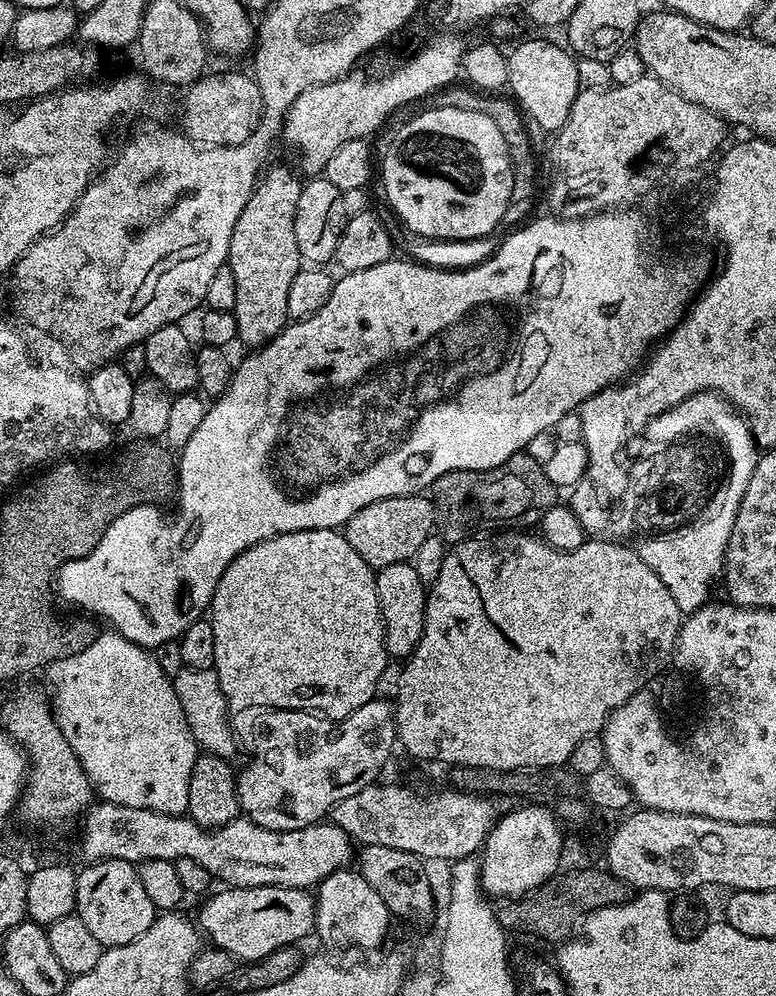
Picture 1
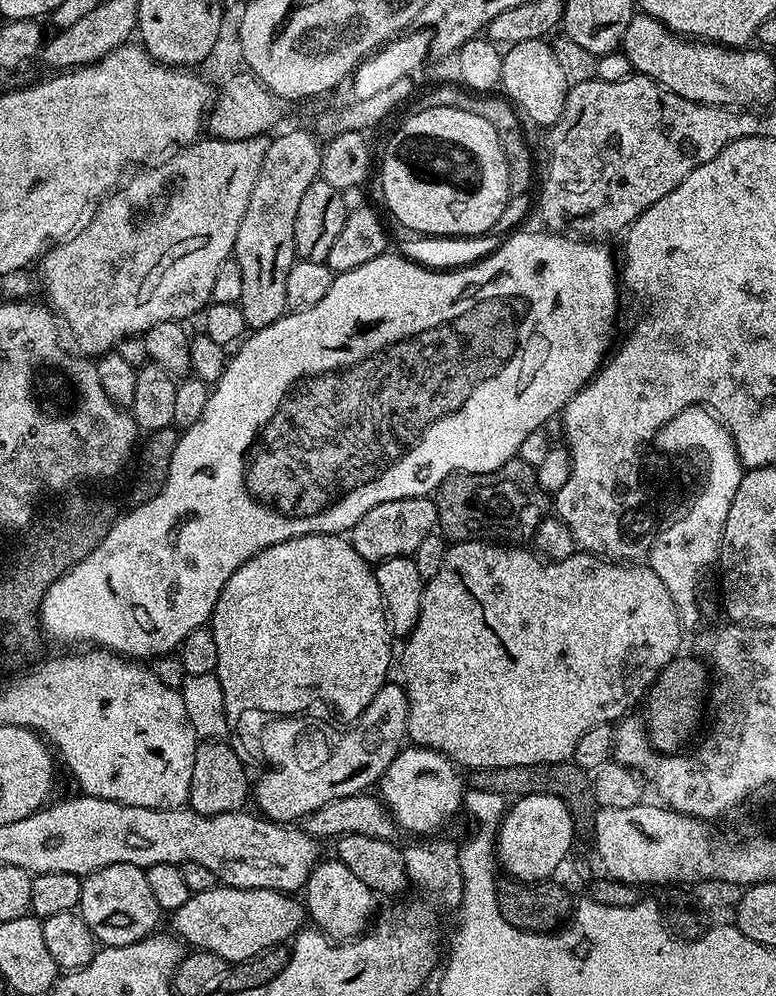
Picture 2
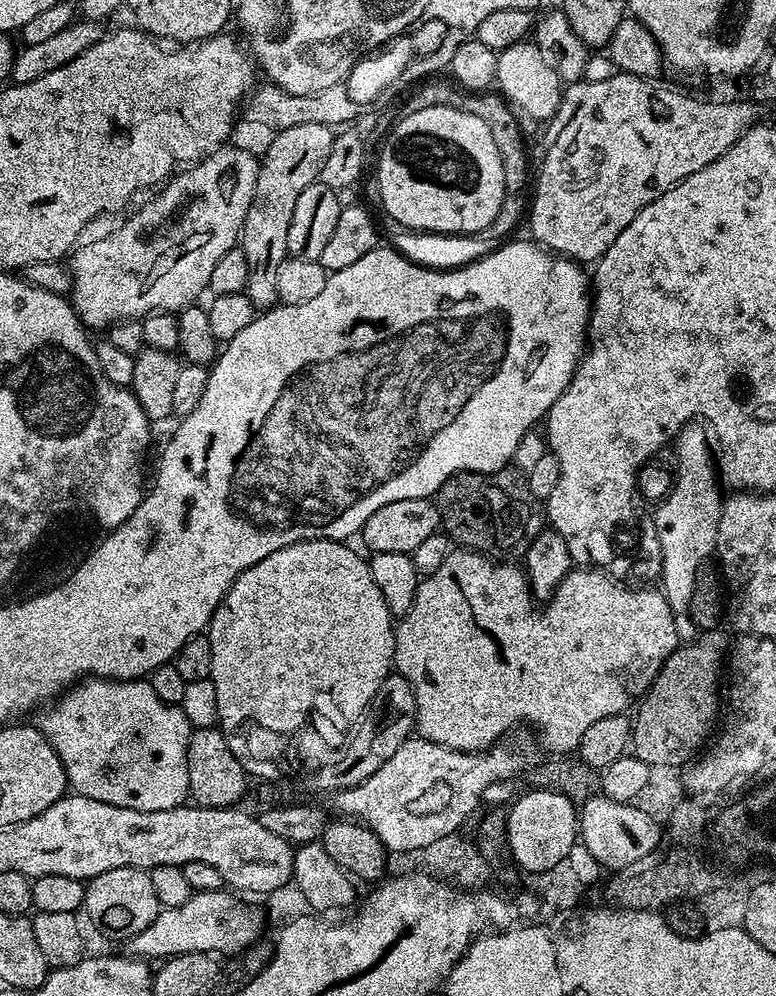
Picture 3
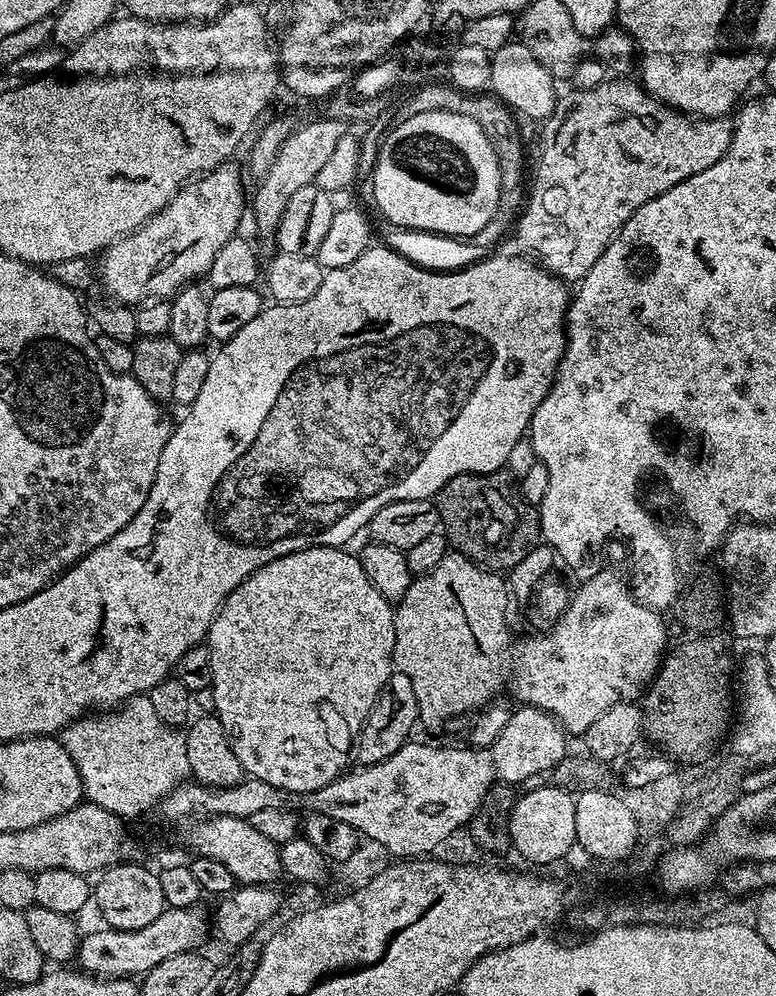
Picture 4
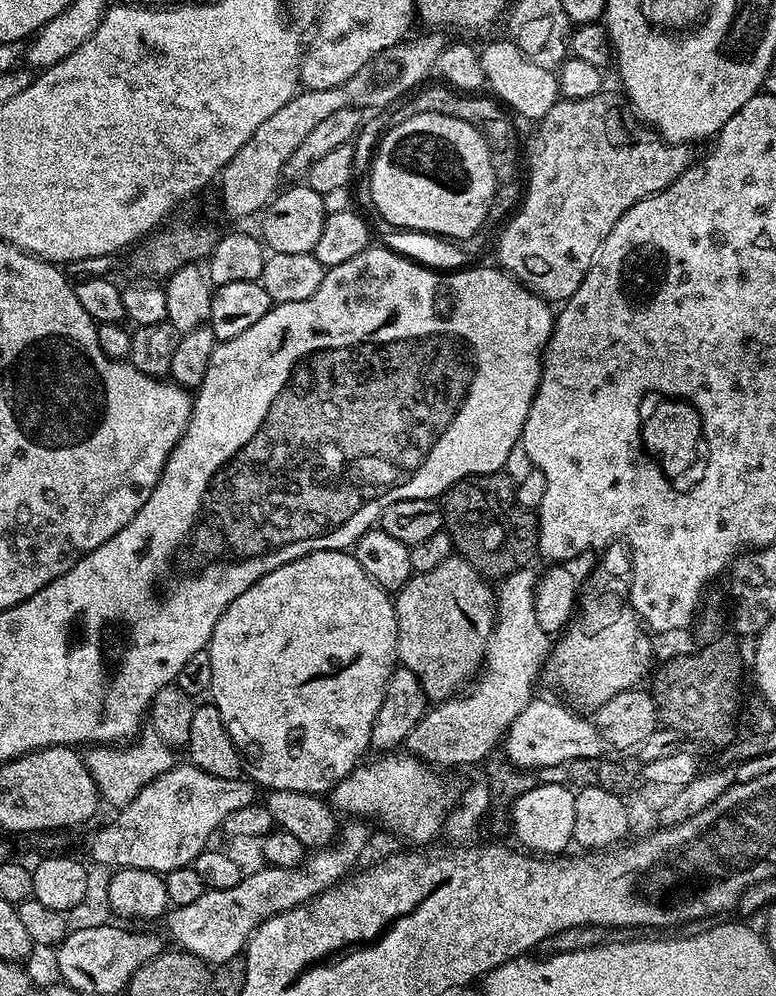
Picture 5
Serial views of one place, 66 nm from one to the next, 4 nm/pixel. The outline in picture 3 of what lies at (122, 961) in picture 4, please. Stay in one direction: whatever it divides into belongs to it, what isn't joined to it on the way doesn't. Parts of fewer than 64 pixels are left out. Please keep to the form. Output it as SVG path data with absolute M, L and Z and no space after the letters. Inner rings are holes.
M228 890L218 892L193 892L182 906L161 908L160 913L136 936L127 941L127 951L137 958L171 958L206 952L209 954L239 954L257 943L257 936L266 921L263 911L251 908L239 900L239 895Z

